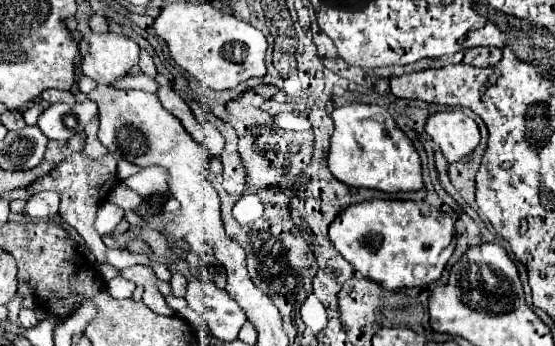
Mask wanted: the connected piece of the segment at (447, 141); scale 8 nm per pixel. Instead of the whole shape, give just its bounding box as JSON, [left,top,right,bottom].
[426,112,480,162]

